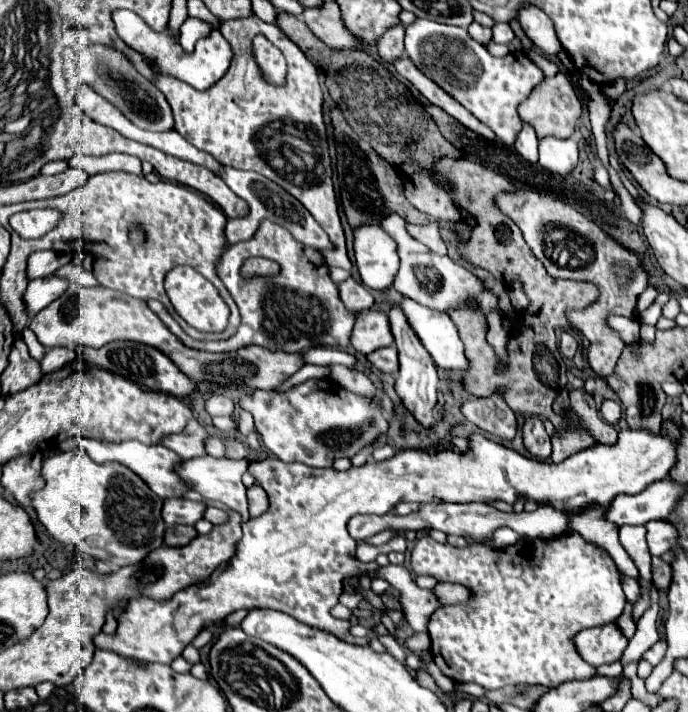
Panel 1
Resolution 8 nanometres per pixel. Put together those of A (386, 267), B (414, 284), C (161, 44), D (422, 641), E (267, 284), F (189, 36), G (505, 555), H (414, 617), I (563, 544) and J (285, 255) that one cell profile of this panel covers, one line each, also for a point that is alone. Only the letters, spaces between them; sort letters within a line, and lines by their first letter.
A
B
C
D
E J
F
G I
H

